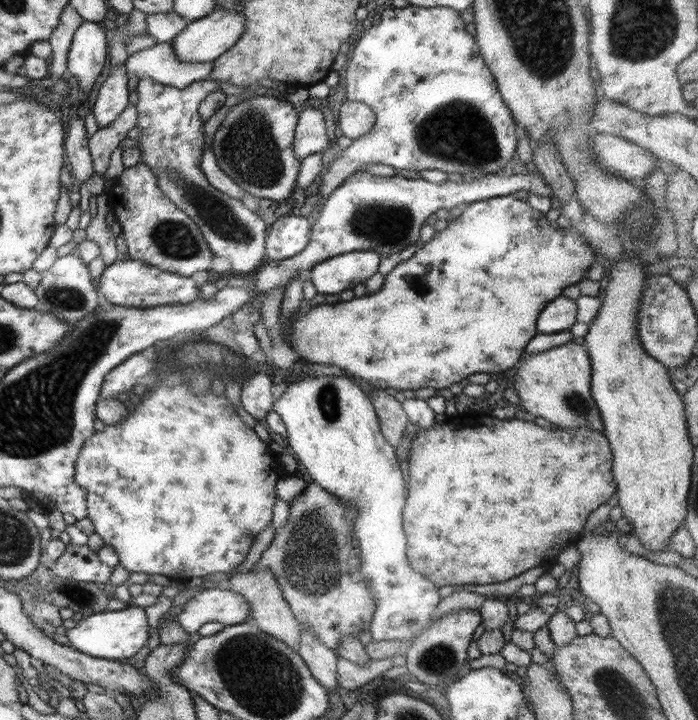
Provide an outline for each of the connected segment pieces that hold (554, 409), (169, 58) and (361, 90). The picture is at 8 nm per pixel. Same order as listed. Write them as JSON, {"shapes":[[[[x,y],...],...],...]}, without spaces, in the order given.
{"shapes":[[[[571,341],[533,355],[527,355],[527,357],[522,356],[517,364],[517,371],[512,378],[519,399],[517,409],[521,408],[531,418],[539,416],[539,418],[547,420],[554,428],[587,427],[589,430],[603,433],[603,422],[590,393],[591,375],[591,365],[585,346],[574,344]]],[[[157,43],[147,50],[128,56],[124,63],[127,80],[145,77],[159,84],[182,89],[191,82],[209,80],[212,62],[180,62],[169,43]]],[[[409,5],[407,8],[394,8],[392,6],[387,8],[382,12],[381,20],[379,20],[377,26],[372,26],[369,30],[358,31],[352,40],[347,64],[341,72],[345,81],[345,98],[369,106],[376,120],[371,130],[364,136],[352,140],[351,144],[342,150],[337,158],[334,158],[329,164],[329,168],[319,177],[319,186],[316,186],[316,190],[313,192],[319,193],[320,208],[335,188],[341,185],[355,171],[363,170],[365,165],[382,164],[391,166],[395,170],[414,170],[417,172],[421,172],[422,170],[437,170],[446,171],[447,173],[456,172],[460,175],[470,174],[474,170],[479,170],[484,175],[485,173],[500,172],[504,164],[513,158],[513,155],[516,154],[515,122],[511,117],[511,112],[507,108],[507,105],[503,104],[503,99],[501,99],[501,95],[497,91],[497,85],[495,85],[491,71],[487,72],[486,63],[480,58],[479,50],[473,37],[465,32],[464,26],[458,11],[446,7],[421,8],[419,6]]]]}

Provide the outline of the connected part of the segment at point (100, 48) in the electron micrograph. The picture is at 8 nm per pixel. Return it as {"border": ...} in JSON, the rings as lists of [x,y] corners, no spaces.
{"border":[[[84,21],[74,31],[66,55],[66,68],[73,78],[77,78],[83,94],[91,92],[90,88],[108,58],[107,46],[104,28],[100,24]]]}

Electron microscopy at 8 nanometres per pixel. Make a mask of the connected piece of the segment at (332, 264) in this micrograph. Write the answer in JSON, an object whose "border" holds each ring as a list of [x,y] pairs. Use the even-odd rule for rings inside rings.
{"border":[[[371,250],[347,252],[319,262],[305,276],[319,294],[338,294],[375,274],[381,260],[381,255]]]}

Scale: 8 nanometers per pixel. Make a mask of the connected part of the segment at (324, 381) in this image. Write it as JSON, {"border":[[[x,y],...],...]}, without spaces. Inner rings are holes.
{"border":[[[319,375],[312,378],[296,377],[293,382],[287,383],[286,390],[279,398],[275,399],[272,404],[273,412],[276,412],[285,427],[286,434],[283,440],[287,442],[290,448],[290,454],[293,455],[299,466],[305,468],[305,472],[309,475],[311,481],[318,485],[327,495],[334,497],[343,507],[352,509],[354,511],[355,519],[352,520],[352,534],[358,543],[359,554],[361,554],[361,576],[367,580],[369,586],[369,593],[372,595],[374,601],[374,612],[371,617],[371,624],[369,625],[369,634],[374,641],[383,640],[407,640],[409,643],[424,627],[429,623],[429,618],[432,617],[432,611],[439,605],[440,596],[438,596],[438,588],[427,581],[423,575],[415,572],[405,557],[406,541],[402,526],[402,511],[404,508],[404,501],[406,498],[406,483],[403,481],[403,472],[399,470],[399,466],[394,453],[394,448],[387,444],[385,437],[381,434],[377,414],[373,410],[373,404],[367,395],[362,392],[361,388],[348,378],[335,375]]]}

